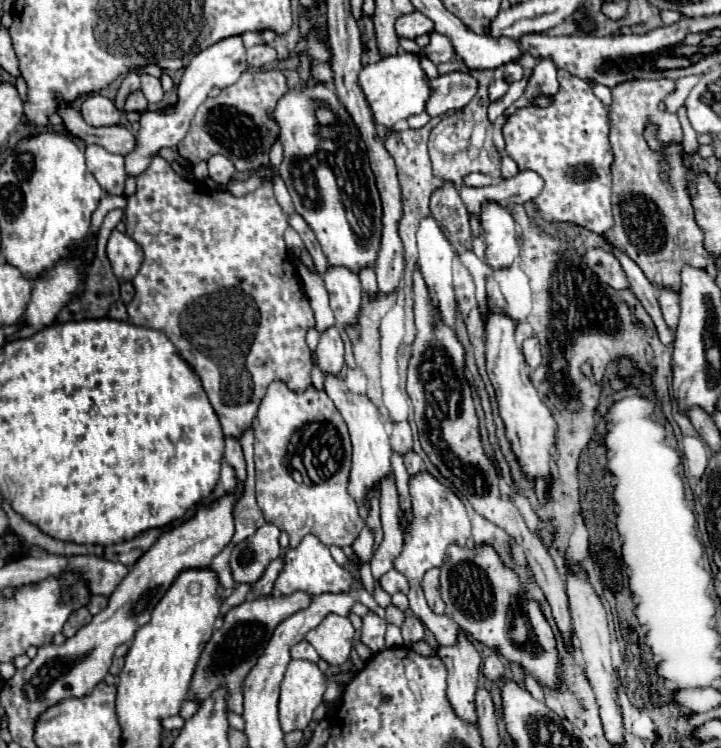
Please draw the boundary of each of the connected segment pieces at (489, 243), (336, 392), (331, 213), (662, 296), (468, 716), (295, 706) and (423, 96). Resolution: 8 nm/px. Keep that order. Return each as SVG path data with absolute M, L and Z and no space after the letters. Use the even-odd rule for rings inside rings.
M483 202L481 232L485 240L485 264L491 270L509 268L519 256L519 228L511 212L497 202Z
M325 374L323 376L325 392L329 398L335 402L337 410L341 412L343 420L347 422L351 442L353 442L353 468L351 468L351 478L349 478L349 494L359 502L359 512L365 516L365 506L363 506L363 496L367 490L373 490L373 484L379 482L385 474L391 472L391 444L389 444L389 434L385 430L385 424L379 420L379 410L377 406L363 394L353 394L343 376L335 374Z
M301 84L277 102L275 118L285 150L279 174L293 198L295 212L315 232L327 266L347 268L353 274L371 268L381 246L381 198L365 142L335 90L325 84Z
M661 288L659 290L659 304L663 310L663 318L669 324L669 328L675 330L679 320L679 294L673 288Z
M465 634L459 636L457 646L441 646L437 654L447 666L447 700L453 712L467 724L477 726L475 690L479 682L481 656Z
M305 660L289 662L279 698L279 722L283 732L307 728L313 710L323 702L325 688L327 680L317 664Z
M399 52L395 56L385 56L375 64L367 64L359 74L359 86L371 106L375 122L385 128L393 128L399 120L421 114L433 92L425 70L421 68L417 56L411 52Z

